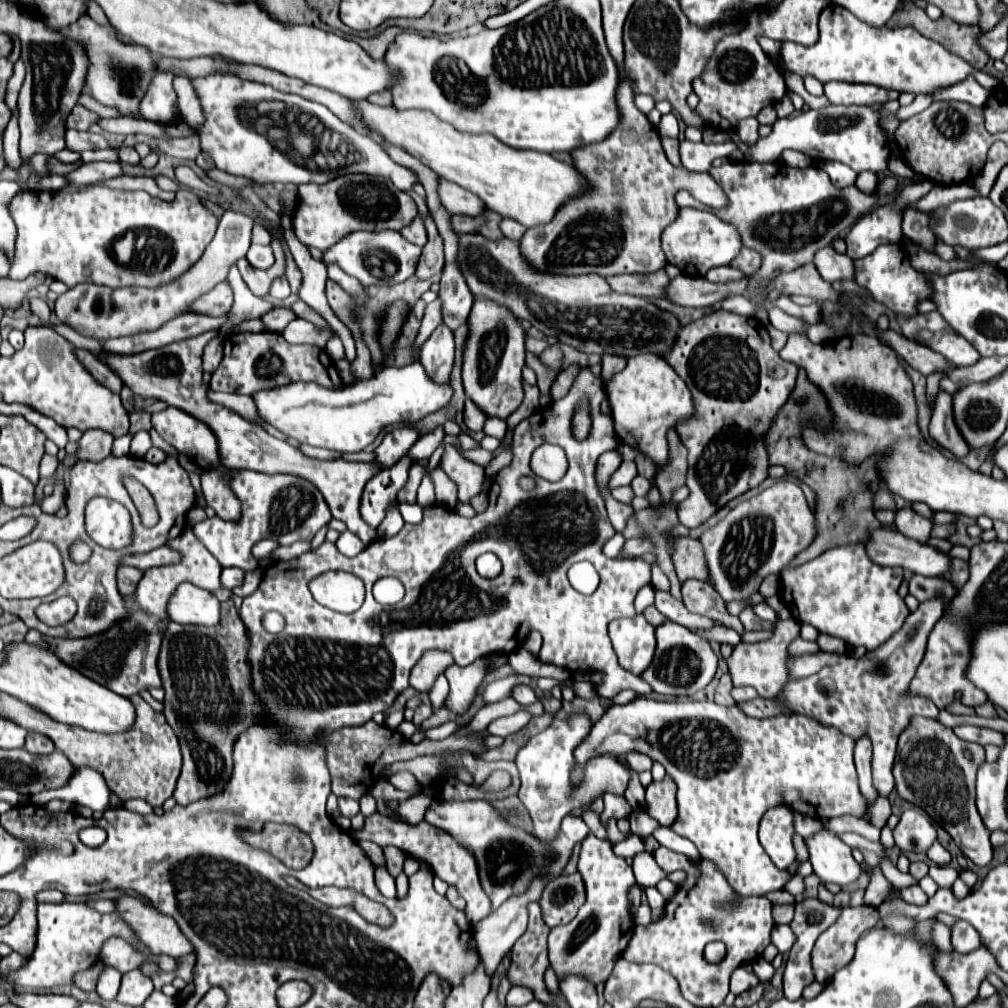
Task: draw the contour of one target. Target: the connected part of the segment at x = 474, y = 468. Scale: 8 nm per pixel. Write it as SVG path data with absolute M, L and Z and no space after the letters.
M446 448L440 466L444 472L458 484L460 502L470 504L470 500L482 492L484 484L484 468L462 458L456 448Z

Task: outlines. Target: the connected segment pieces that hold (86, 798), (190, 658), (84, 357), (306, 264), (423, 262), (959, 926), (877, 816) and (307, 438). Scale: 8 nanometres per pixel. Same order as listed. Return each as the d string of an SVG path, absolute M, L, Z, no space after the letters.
M80 766L74 770L74 774L68 778L68 782L62 788L44 790L36 796L30 796L30 800L34 804L44 806L46 802L58 798L72 804L88 806L94 812L102 812L102 810L108 810L108 796L110 796L110 790L102 774L90 766Z
M222 602L220 622L212 628L208 626L166 626L162 636L162 646L158 654L158 672L162 686L166 690L164 716L172 730L176 732L182 748L182 778L180 786L174 790L178 804L186 806L204 796L212 796L212 782L228 782L232 774L232 746L234 740L250 726L256 724L260 706L250 686L250 666L246 660L248 638L244 624L234 608L234 602Z
M74 348L74 354L76 354L78 362L80 362L102 386L112 388L114 392L120 392L120 388L122 388L120 378L118 378L110 368L106 368L96 356L92 356L88 350L82 350L82 348Z
M282 216L282 230L284 230L284 240L288 244L288 250L296 262L296 266L302 272L302 284L298 290L300 300L304 300L310 308L314 308L334 330L340 334L340 340L346 348L346 360L352 362L356 358L356 348L354 348L354 338L350 330L336 318L332 308L326 302L326 266L320 260L314 260L308 252L308 248L298 242L294 228L292 228L292 216Z
M426 214L422 220L424 220L426 232L428 232L428 242L422 248L422 256L420 256L420 262L418 262L416 276L424 280L424 278L436 276L444 268L444 242L442 242L442 236L440 236L432 216Z
M956 920L952 924L952 948L960 954L966 954L966 952L972 952L976 948L980 948L980 936L976 934L976 930L964 922L964 920Z
M878 798L878 800L874 802L874 806L872 806L874 826L882 828L882 826L886 824L886 820L888 820L890 814L892 814L892 812L890 812L890 802L888 802L888 798Z
M418 362L402 366L402 368L384 366L372 378L358 380L350 386L342 386L340 390L332 390L332 388L318 386L314 382L300 380L300 382L288 382L286 386L276 386L276 388L260 390L260 392L252 394L252 400L256 404L260 418L266 420L268 424L272 424L276 430L298 440L300 444L320 446L320 448L328 448L328 450L336 450L336 452L360 452L376 440L376 436L380 434L382 428L396 424L396 422L416 422L422 416L448 404L450 398L452 398L452 386L434 384Z

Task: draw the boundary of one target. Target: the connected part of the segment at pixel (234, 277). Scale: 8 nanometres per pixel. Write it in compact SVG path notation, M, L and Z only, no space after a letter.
M236 264L230 266L230 272L228 272L228 278L226 278L226 280L230 282L232 290L234 290L234 306L232 306L232 310L230 310L230 314L228 314L228 322L224 322L224 324L220 326L220 332L222 332L222 334L230 334L234 326L242 324L242 322L246 322L246 320L256 320L256 318L260 318L262 314L266 314L268 310L276 308L276 304L272 304L272 302L268 302L268 300L262 300L262 298L254 296L254 294L248 290L248 286L244 284L244 280L242 280Z

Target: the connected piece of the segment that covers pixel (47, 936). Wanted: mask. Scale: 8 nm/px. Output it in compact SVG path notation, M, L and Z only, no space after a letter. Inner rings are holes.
M60 902L60 904L38 904L38 942L28 964L10 974L14 988L52 988L54 984L72 984L72 974L84 970L98 960L104 940L120 936L128 940L136 950L144 952L144 946L136 940L128 924L116 914L98 914L84 902Z

